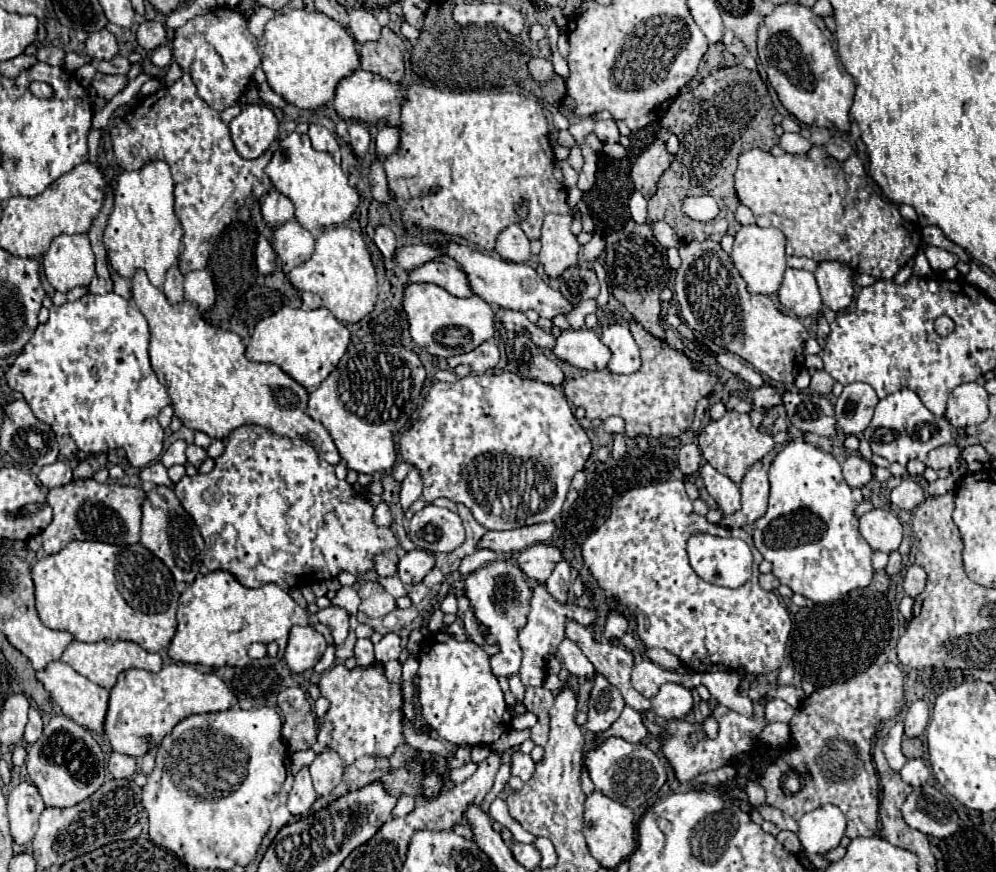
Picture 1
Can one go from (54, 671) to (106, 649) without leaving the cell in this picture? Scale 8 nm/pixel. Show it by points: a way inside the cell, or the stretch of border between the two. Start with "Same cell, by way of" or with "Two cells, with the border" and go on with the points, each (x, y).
Two cells, with the border (60, 661), (71, 666), (81, 676), (85, 676), (91, 682), (110, 691)

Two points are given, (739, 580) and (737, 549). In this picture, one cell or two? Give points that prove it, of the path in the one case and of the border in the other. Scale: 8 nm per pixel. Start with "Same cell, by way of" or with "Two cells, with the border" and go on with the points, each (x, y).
Same cell, by way of (739, 576)

